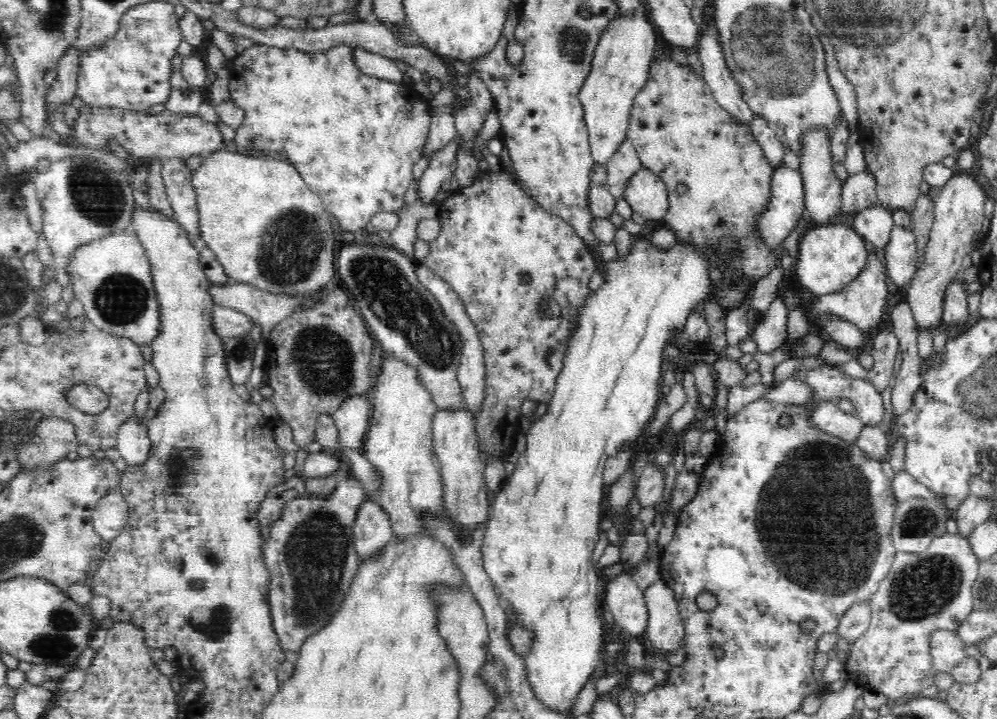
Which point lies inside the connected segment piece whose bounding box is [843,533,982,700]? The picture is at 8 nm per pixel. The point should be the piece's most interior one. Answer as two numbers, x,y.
923,592

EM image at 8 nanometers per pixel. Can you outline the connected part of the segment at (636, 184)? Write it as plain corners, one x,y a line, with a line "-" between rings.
645,167
630,178
623,199
634,213
648,220
661,220
669,210
667,185

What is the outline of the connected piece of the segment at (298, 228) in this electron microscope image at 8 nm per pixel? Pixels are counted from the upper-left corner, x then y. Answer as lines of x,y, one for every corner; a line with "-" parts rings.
221,149
203,157
193,169
192,185
202,246
213,252
233,282
249,284
272,294
306,295
337,280
332,224
324,220
320,198
286,160

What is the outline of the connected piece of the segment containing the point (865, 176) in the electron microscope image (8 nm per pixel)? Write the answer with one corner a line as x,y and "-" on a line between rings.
868,170
848,177
842,184
843,214
864,211
877,203
877,181

